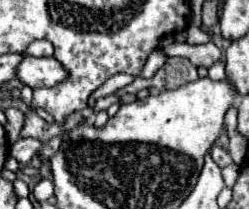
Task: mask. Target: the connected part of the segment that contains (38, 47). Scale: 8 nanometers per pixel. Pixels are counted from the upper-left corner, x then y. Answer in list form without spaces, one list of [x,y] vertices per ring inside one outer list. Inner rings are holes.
[[[33,41],[25,53],[31,57],[49,57],[53,55],[53,45],[49,41]]]

